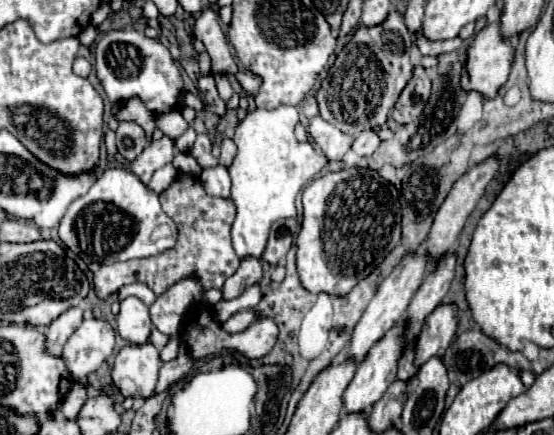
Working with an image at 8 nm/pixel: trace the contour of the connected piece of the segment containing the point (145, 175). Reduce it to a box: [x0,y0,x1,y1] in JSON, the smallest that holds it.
[129,136,175,184]

